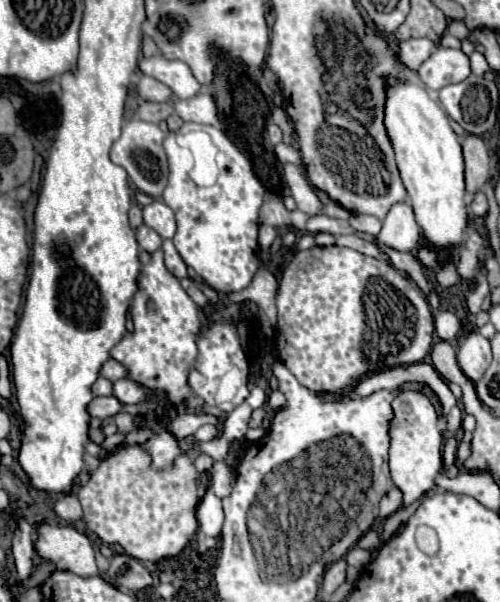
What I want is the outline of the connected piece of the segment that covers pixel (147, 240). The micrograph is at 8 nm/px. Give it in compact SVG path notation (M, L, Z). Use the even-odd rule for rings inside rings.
M140 226L138 230L136 230L136 240L138 240L138 246L142 248L142 250L146 250L146 252L156 252L160 246L162 246L162 238L152 230L152 228L148 228L148 226Z

